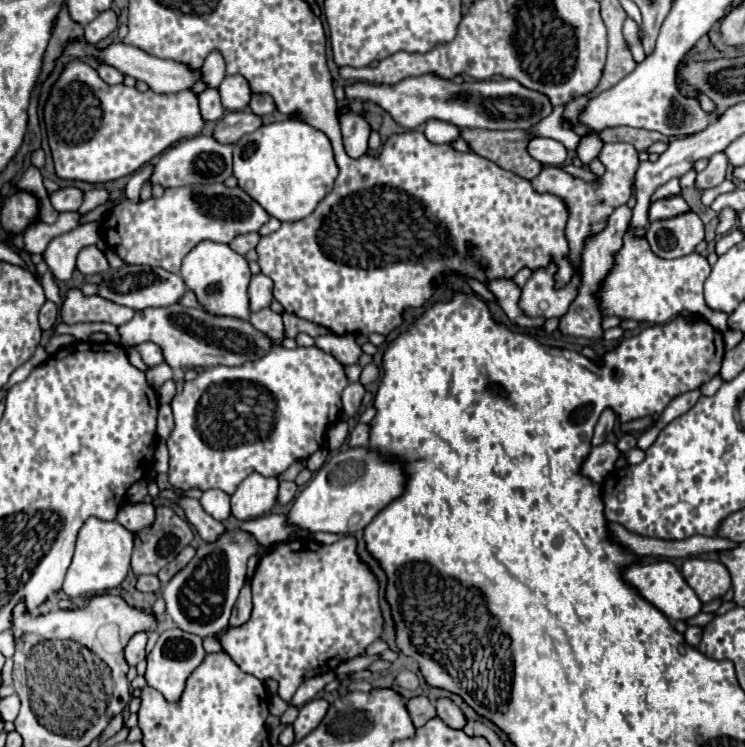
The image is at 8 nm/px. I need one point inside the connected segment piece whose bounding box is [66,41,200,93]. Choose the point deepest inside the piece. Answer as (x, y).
(162, 76)

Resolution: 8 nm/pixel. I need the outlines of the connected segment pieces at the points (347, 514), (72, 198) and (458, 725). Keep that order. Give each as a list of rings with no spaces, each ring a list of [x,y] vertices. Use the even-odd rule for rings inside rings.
[[[346,449],[338,455],[332,455],[304,485],[300,495],[294,499],[292,509],[286,515],[288,525],[306,529],[310,533],[338,533],[350,535],[364,529],[380,509],[384,509],[390,501],[402,495],[404,491],[404,471],[402,465],[380,457],[372,449]]]
[[[66,187],[66,189],[58,189],[56,193],[50,195],[50,201],[54,205],[54,209],[58,213],[64,211],[78,211],[80,203],[82,203],[82,191],[76,187]]]
[[[438,699],[436,709],[438,709],[438,717],[440,717],[448,727],[452,727],[452,729],[464,729],[466,719],[464,719],[462,711],[460,711],[450,699]]]

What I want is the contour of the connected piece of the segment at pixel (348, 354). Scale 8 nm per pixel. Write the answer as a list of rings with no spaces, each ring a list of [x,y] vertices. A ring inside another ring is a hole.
[[[322,335],[316,337],[314,345],[324,353],[330,353],[342,365],[358,363],[358,357],[362,355],[362,349],[358,347],[354,335]]]

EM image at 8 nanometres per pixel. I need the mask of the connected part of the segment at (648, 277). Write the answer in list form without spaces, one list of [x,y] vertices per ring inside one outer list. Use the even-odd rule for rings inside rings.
[[[628,231],[624,235],[624,245],[616,255],[616,265],[604,279],[598,293],[600,309],[604,315],[618,315],[624,319],[646,321],[650,325],[662,325],[678,317],[682,311],[692,311],[704,317],[710,325],[724,333],[728,330],[728,317],[724,313],[712,311],[704,303],[702,285],[710,275],[710,263],[698,253],[690,253],[680,259],[660,259],[652,253],[646,239],[638,239]]]

